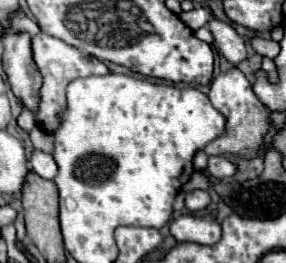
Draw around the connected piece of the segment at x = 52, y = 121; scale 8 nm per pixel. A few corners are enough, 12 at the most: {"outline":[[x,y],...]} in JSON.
{"outline":[[44,32],[32,38],[42,76],[36,124],[58,128],[72,80],[110,72]]}

